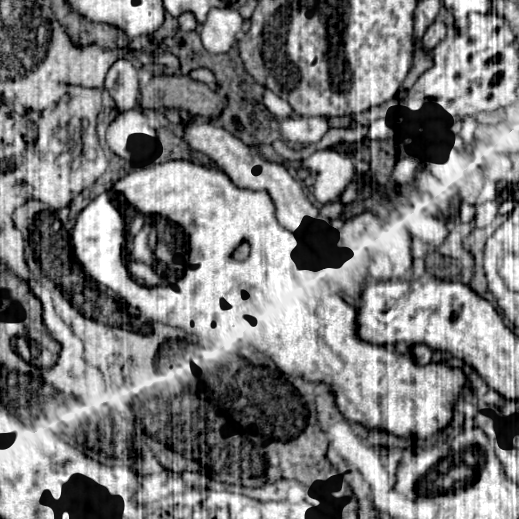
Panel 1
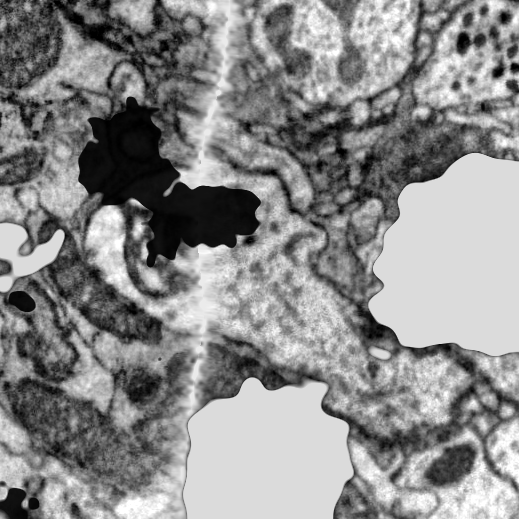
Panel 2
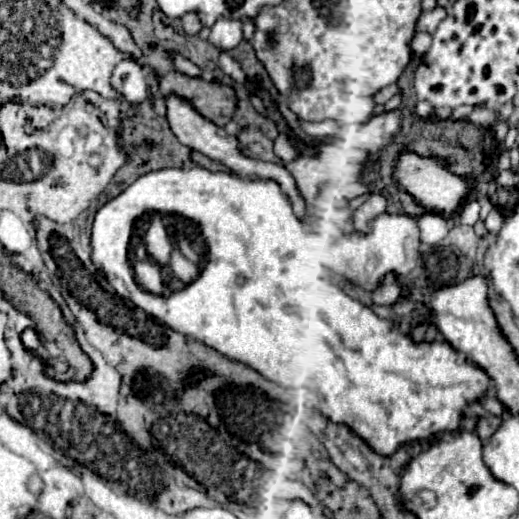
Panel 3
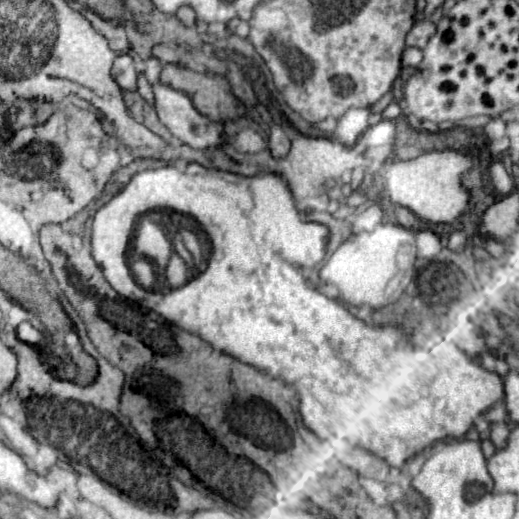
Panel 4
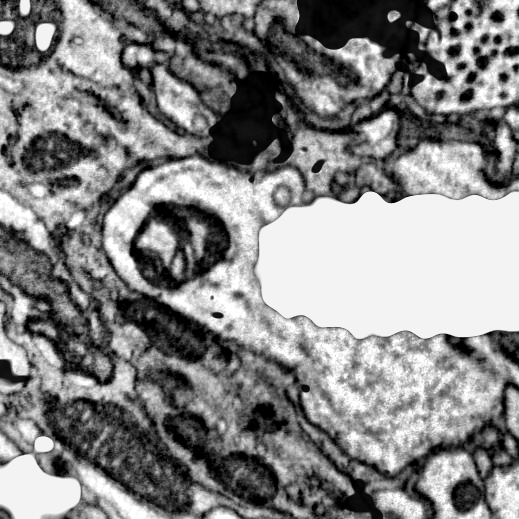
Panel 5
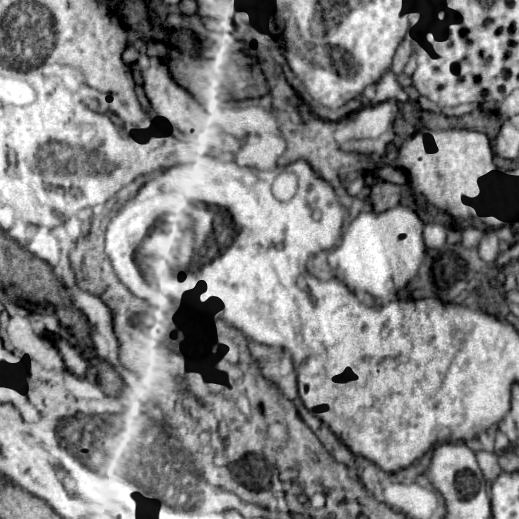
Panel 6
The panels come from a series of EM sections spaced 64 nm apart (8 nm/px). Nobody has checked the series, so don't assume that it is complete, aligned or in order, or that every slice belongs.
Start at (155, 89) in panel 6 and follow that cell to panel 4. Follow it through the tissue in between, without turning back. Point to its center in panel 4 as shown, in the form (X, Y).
(174, 108)

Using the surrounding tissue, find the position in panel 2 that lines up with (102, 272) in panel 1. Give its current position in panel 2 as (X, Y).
(107, 277)

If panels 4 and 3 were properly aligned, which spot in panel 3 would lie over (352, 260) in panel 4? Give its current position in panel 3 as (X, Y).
(359, 245)

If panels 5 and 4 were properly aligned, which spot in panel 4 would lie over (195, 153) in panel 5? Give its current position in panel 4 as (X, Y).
(189, 159)

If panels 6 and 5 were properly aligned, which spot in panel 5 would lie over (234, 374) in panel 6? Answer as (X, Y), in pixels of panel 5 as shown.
(232, 382)

